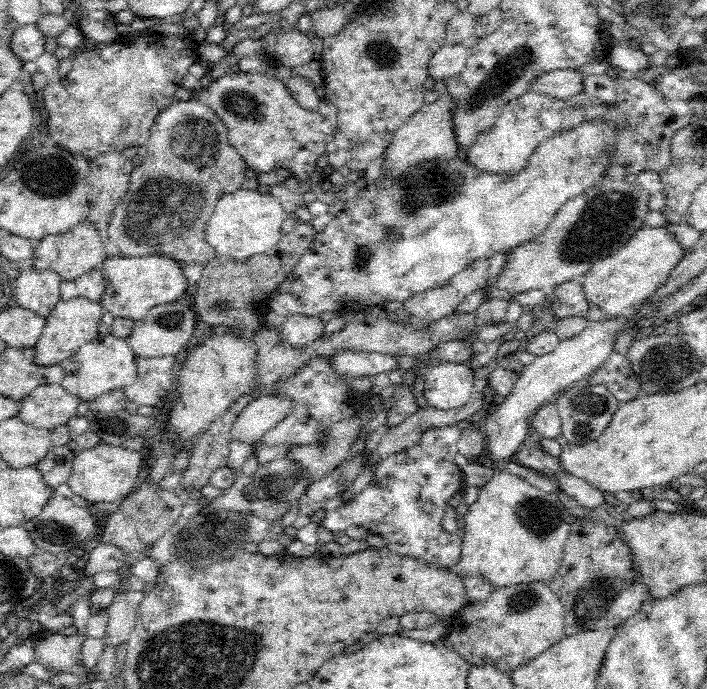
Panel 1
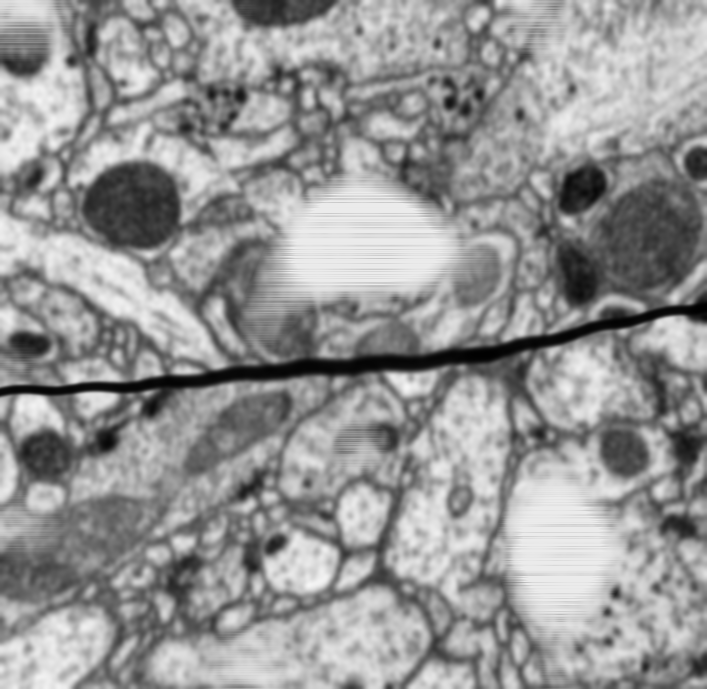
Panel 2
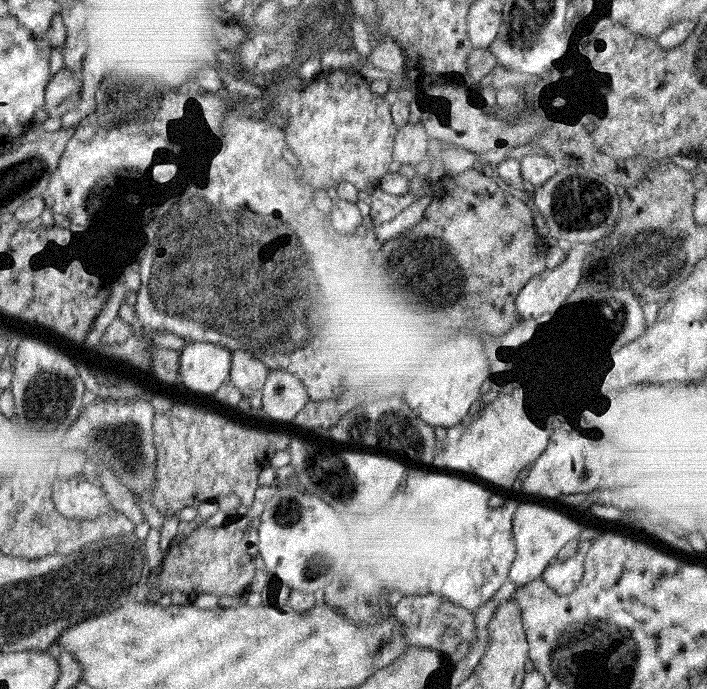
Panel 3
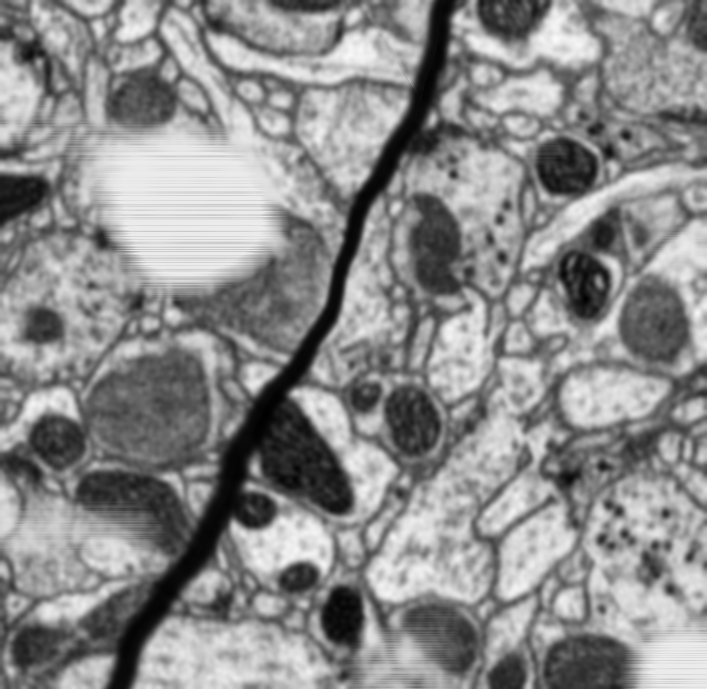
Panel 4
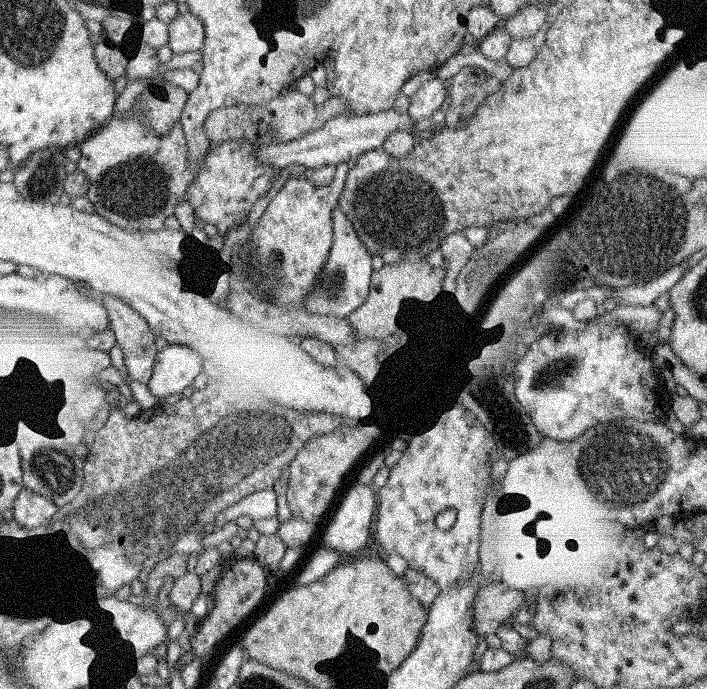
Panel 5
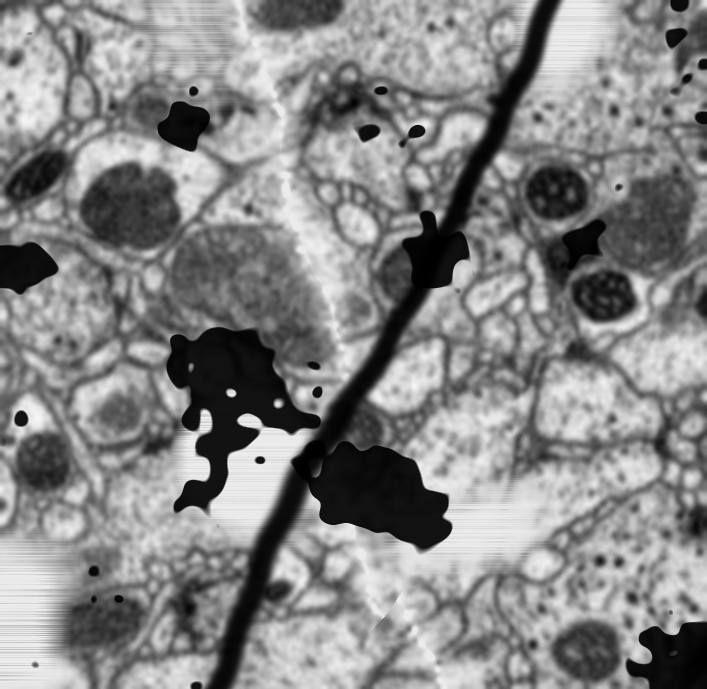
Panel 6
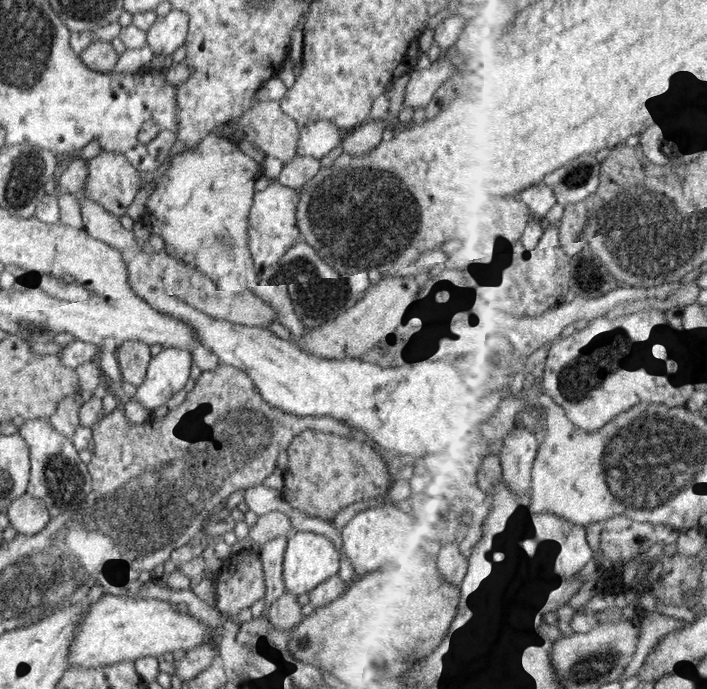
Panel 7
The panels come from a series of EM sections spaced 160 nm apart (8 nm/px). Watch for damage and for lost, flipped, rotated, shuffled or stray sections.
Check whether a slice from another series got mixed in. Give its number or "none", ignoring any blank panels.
1

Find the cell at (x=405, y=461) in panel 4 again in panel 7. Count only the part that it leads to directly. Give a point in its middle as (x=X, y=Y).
(x=326, y=473)

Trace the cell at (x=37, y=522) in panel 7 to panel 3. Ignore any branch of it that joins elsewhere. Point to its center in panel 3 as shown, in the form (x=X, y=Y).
(x=78, y=499)

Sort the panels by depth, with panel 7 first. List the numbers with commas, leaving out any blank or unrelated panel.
7, 5, 2, 6, 3, 4

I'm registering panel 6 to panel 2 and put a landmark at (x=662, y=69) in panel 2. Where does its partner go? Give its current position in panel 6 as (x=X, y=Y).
(x=642, y=73)

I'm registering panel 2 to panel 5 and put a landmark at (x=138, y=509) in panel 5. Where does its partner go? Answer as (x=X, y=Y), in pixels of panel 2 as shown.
(x=132, y=501)

